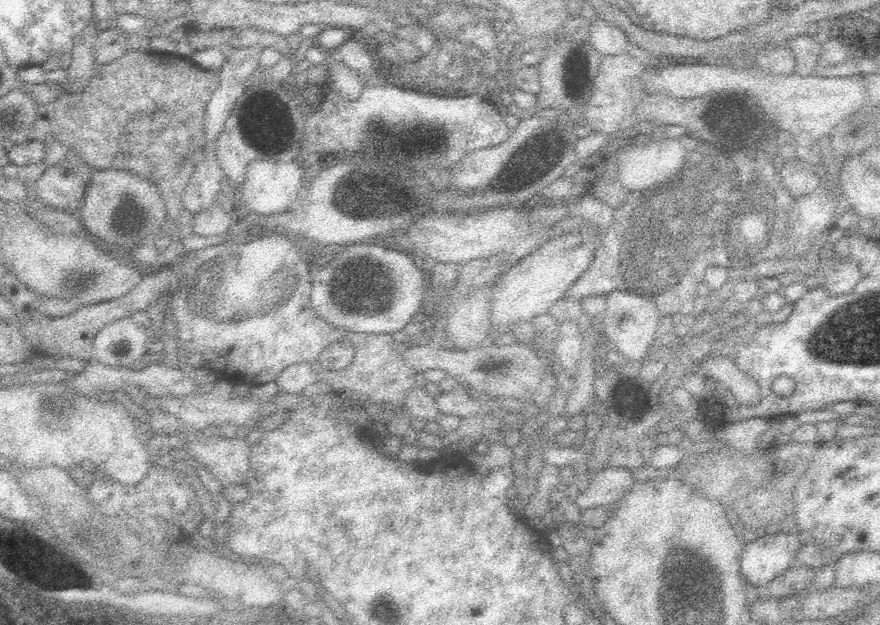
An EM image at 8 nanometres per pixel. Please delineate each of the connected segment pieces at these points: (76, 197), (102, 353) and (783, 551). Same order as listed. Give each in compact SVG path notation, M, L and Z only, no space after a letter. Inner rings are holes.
M68 151L66 158L44 172L36 182L36 192L46 206L52 208L78 208L82 204L84 190L90 182L90 172L80 162L80 156Z
M130 318L114 320L98 331L92 344L92 358L100 364L112 366L130 366L140 360L149 348L142 346L140 330L130 330Z
M786 532L758 537L754 542L748 542L742 550L740 574L752 586L764 586L788 568L804 543L798 534Z

